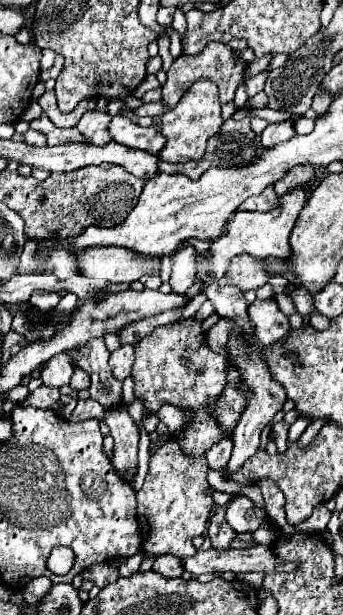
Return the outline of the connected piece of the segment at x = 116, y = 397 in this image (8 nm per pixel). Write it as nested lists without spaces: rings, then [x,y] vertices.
[[[104,337],[92,339],[92,343],[86,343],[84,347],[76,347],[76,351],[66,353],[70,355],[74,367],[80,367],[90,375],[92,385],[88,391],[94,401],[98,401],[104,409],[122,403],[122,383],[114,379],[108,367],[110,351],[104,345]]]

